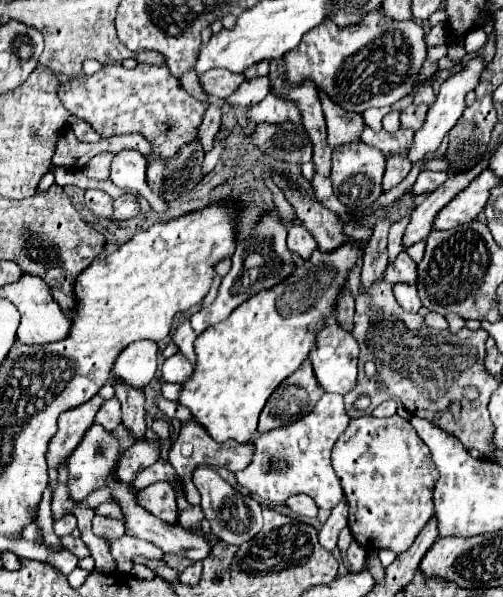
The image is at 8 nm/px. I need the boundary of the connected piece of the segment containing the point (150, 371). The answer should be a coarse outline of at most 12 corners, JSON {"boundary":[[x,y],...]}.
{"boundary":[[156,342],[130,344],[114,362],[122,384],[144,390],[156,372]]}

